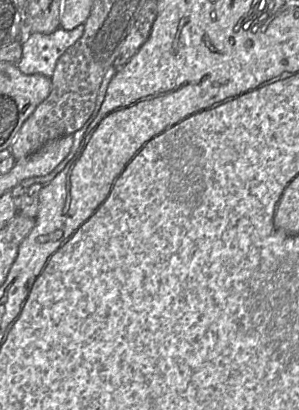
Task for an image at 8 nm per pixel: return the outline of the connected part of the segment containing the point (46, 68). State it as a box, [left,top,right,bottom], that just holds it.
[16,24,84,78]

